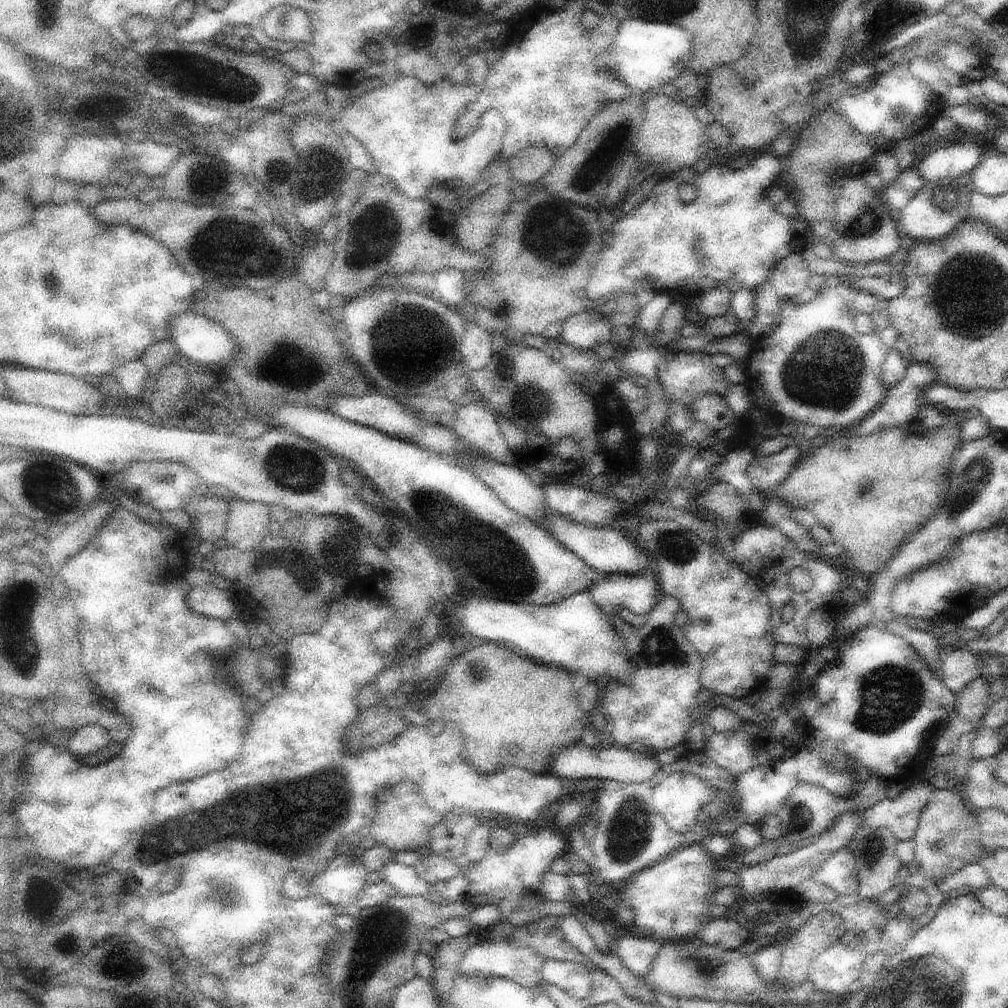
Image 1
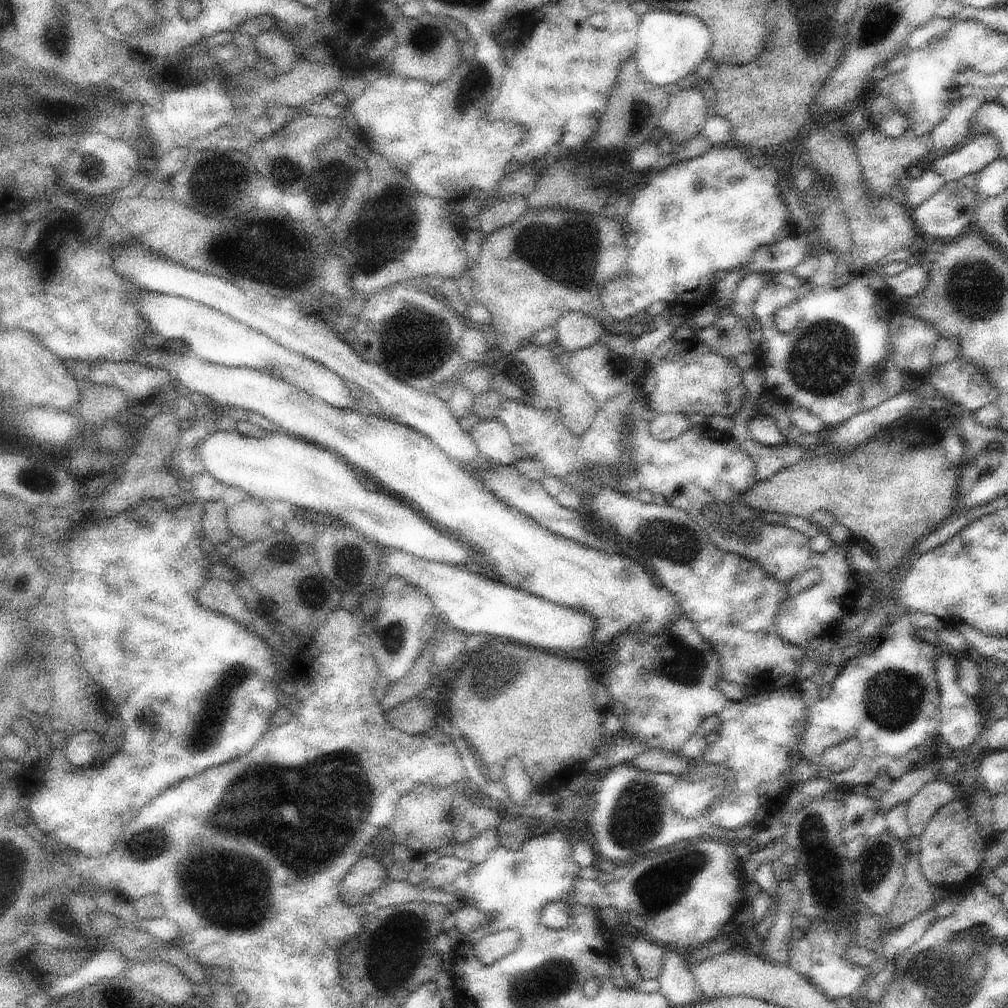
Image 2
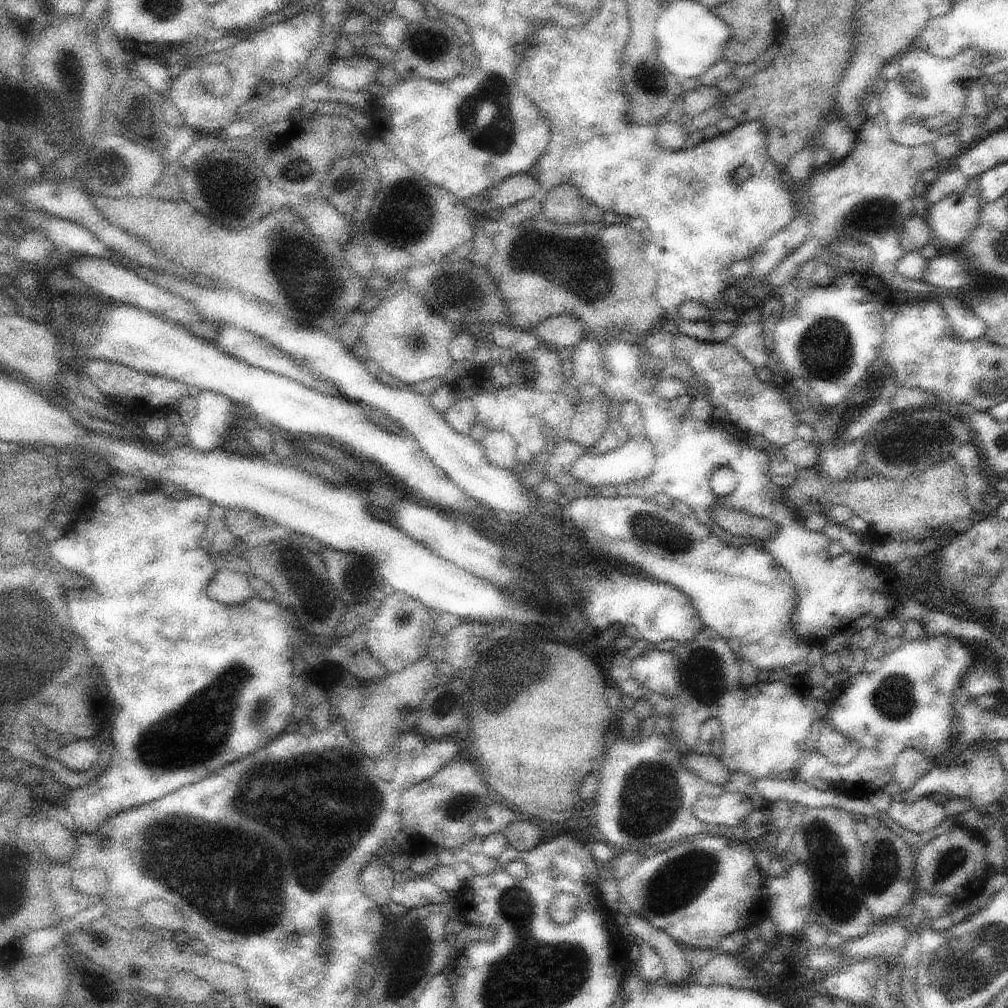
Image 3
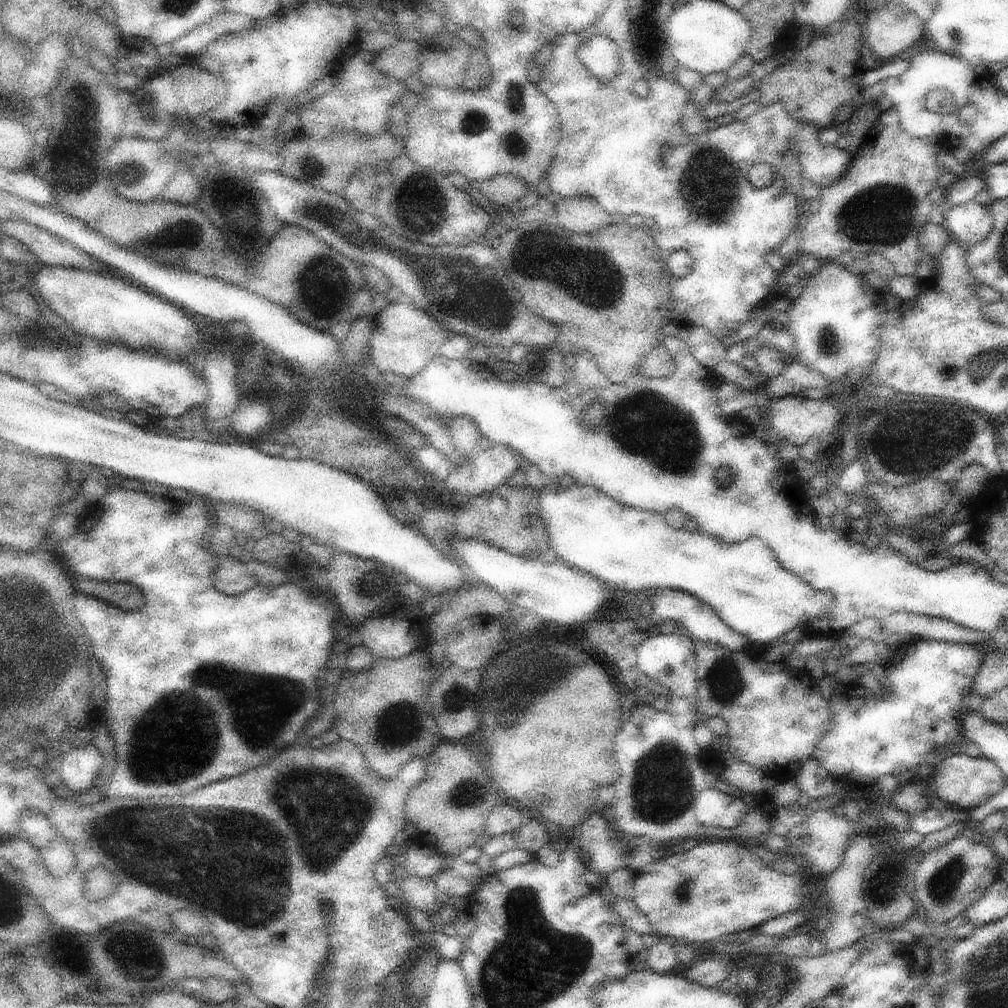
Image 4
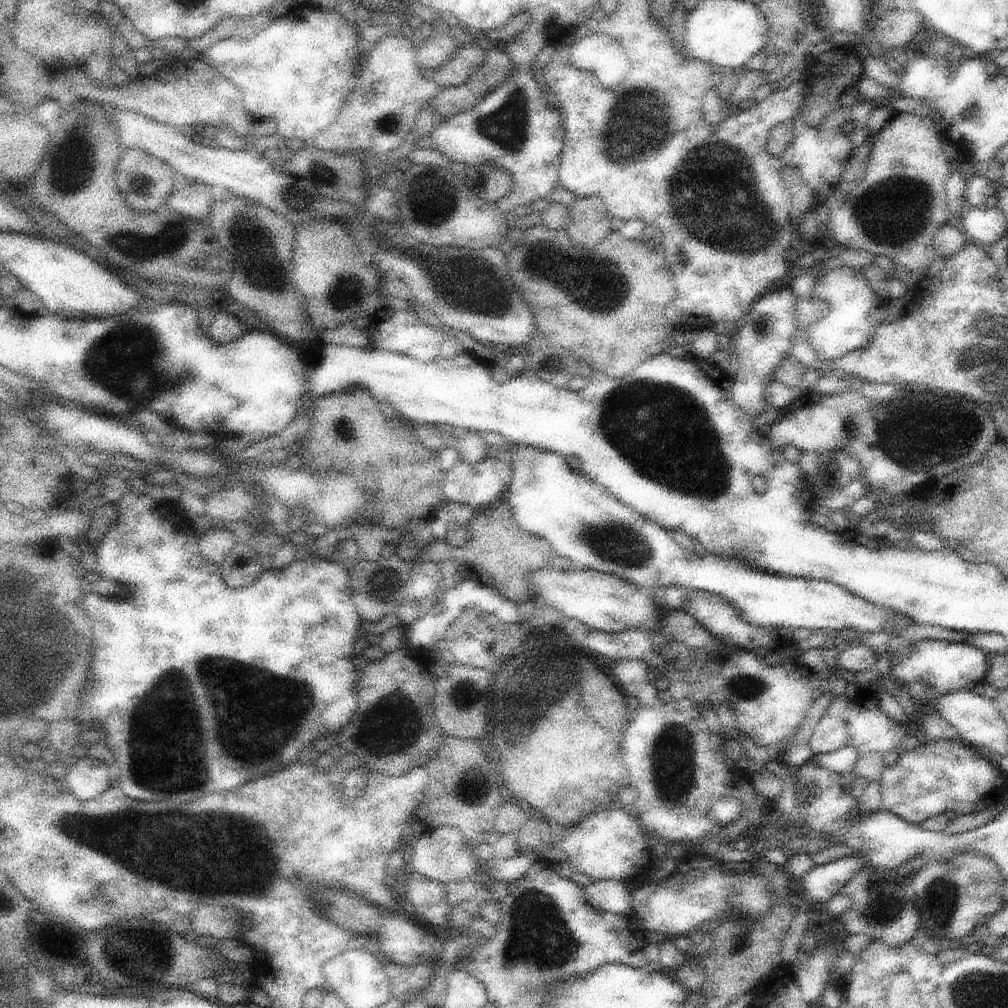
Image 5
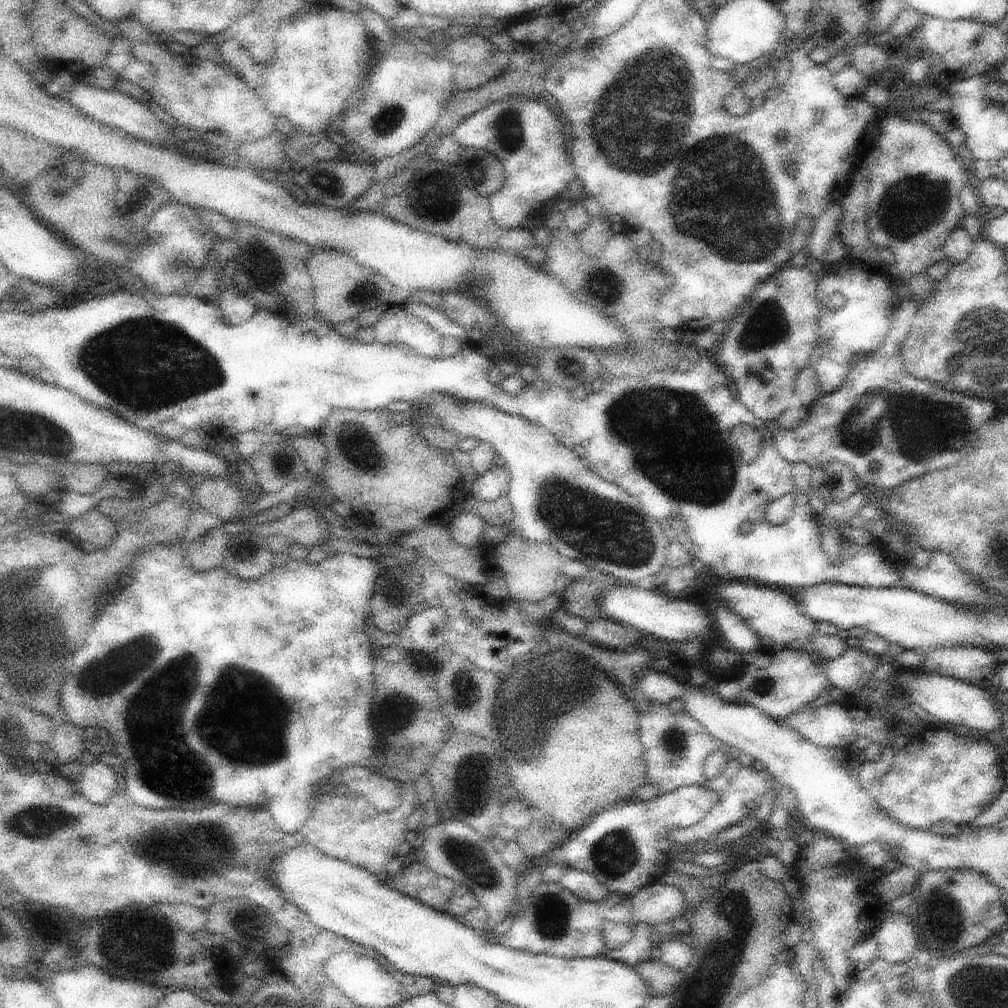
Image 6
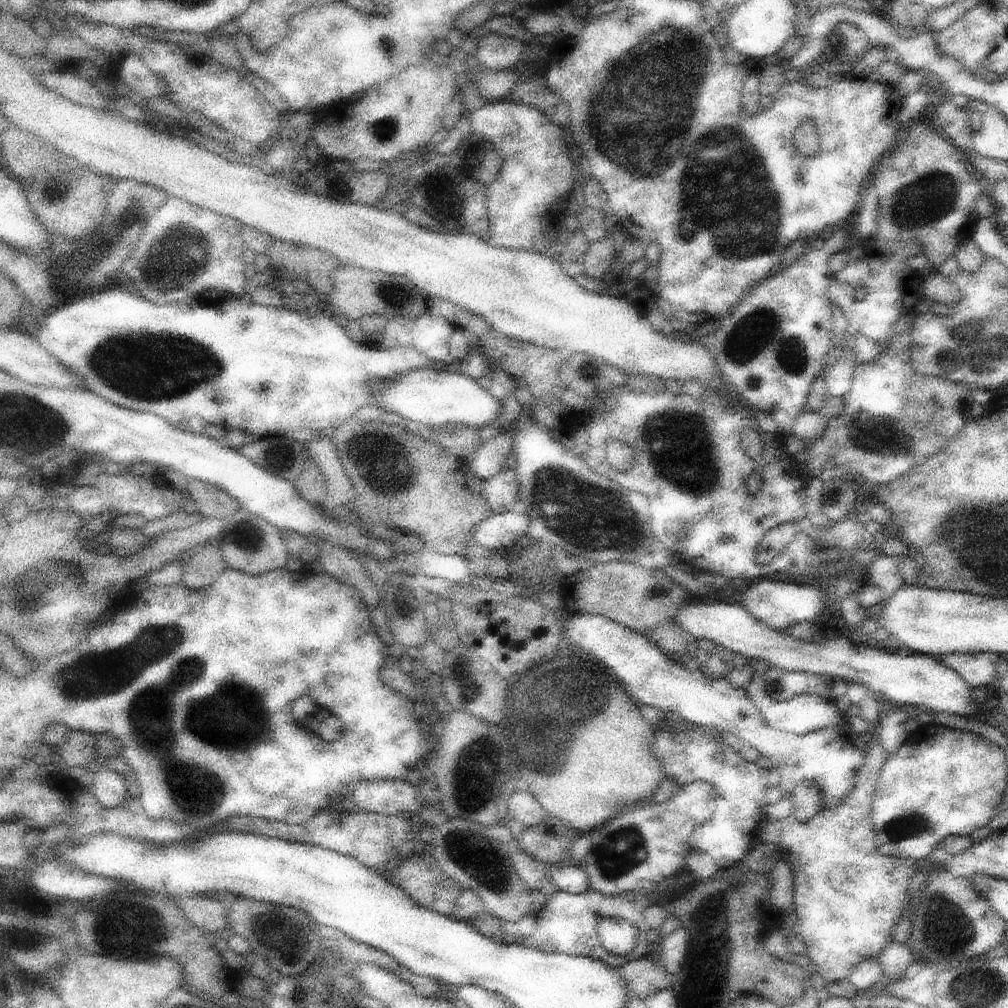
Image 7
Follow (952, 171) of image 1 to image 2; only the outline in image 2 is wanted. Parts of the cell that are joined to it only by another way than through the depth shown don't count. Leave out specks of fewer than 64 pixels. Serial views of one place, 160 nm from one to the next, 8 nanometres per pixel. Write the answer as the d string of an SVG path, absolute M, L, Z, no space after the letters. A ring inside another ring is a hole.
M988 132L979 133L978 136L974 137L959 150L942 155L932 164L932 169L946 177L947 181L959 181L964 178L967 174L979 174L986 166L991 162L994 162L998 157L1001 156L1001 146L999 140Z

